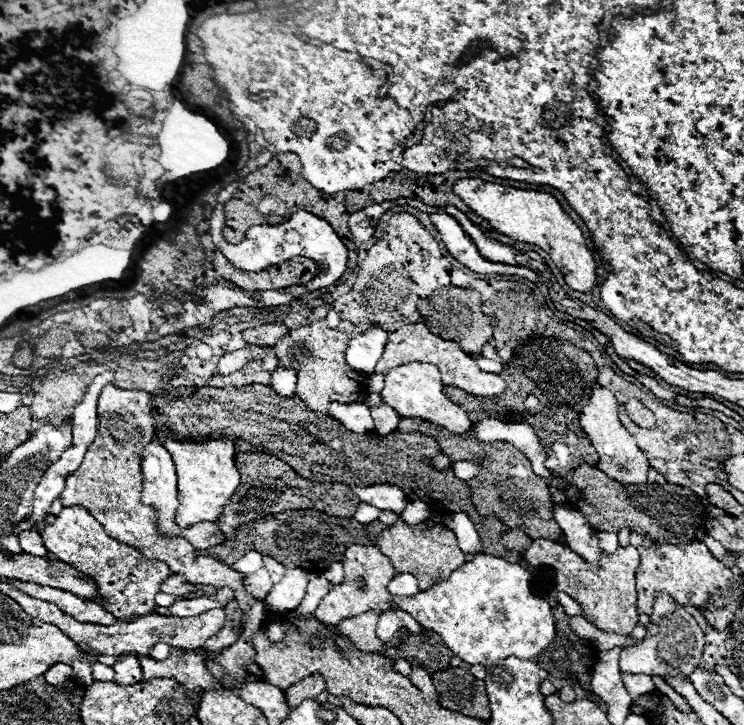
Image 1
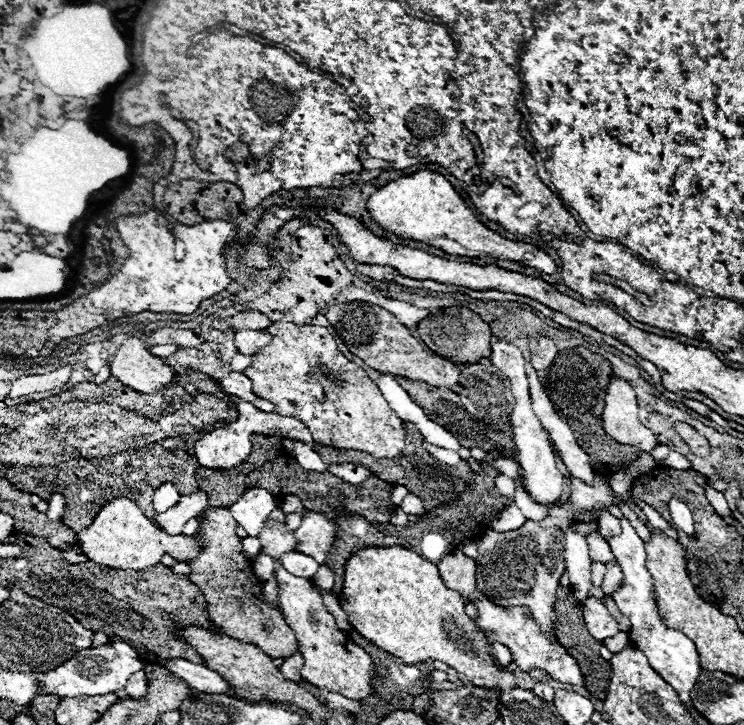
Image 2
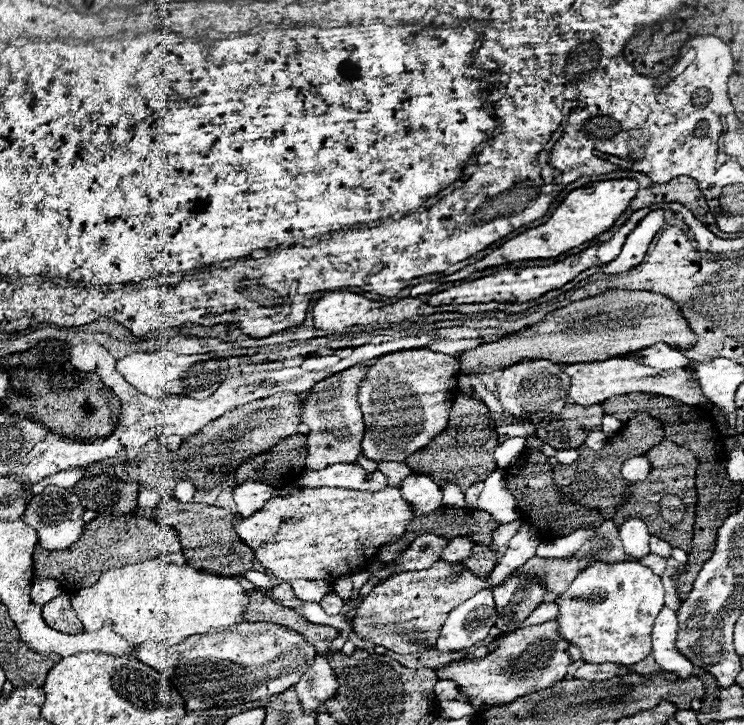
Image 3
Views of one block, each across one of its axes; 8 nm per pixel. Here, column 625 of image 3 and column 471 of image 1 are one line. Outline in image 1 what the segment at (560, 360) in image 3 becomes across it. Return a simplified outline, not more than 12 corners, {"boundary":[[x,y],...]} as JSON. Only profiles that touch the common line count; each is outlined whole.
{"boundary":[[438,288],[418,302],[432,334],[468,354],[492,340],[480,294]]}

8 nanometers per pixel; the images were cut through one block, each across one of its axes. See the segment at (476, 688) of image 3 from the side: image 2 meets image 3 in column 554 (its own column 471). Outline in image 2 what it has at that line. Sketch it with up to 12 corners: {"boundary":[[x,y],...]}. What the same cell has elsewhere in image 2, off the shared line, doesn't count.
{"boundary":[[400,546],[356,550],[338,600],[360,636],[464,684],[492,666],[464,598]]}

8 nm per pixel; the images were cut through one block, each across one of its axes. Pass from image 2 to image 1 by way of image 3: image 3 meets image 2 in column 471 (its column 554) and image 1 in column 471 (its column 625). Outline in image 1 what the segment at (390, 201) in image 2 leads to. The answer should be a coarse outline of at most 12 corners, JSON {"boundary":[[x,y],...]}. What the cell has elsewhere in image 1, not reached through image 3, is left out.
{"boundary":[[454,182],[498,234],[546,250],[572,290],[596,286],[582,230],[550,194]]}

